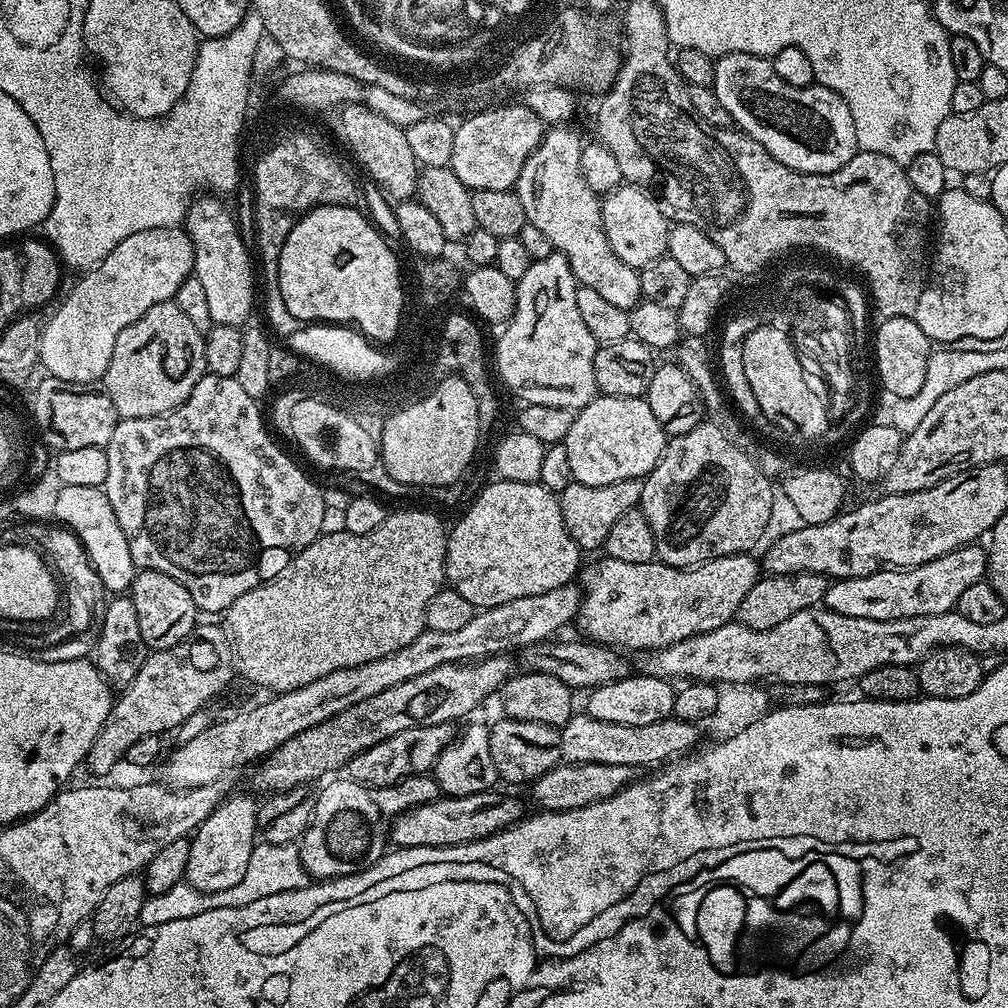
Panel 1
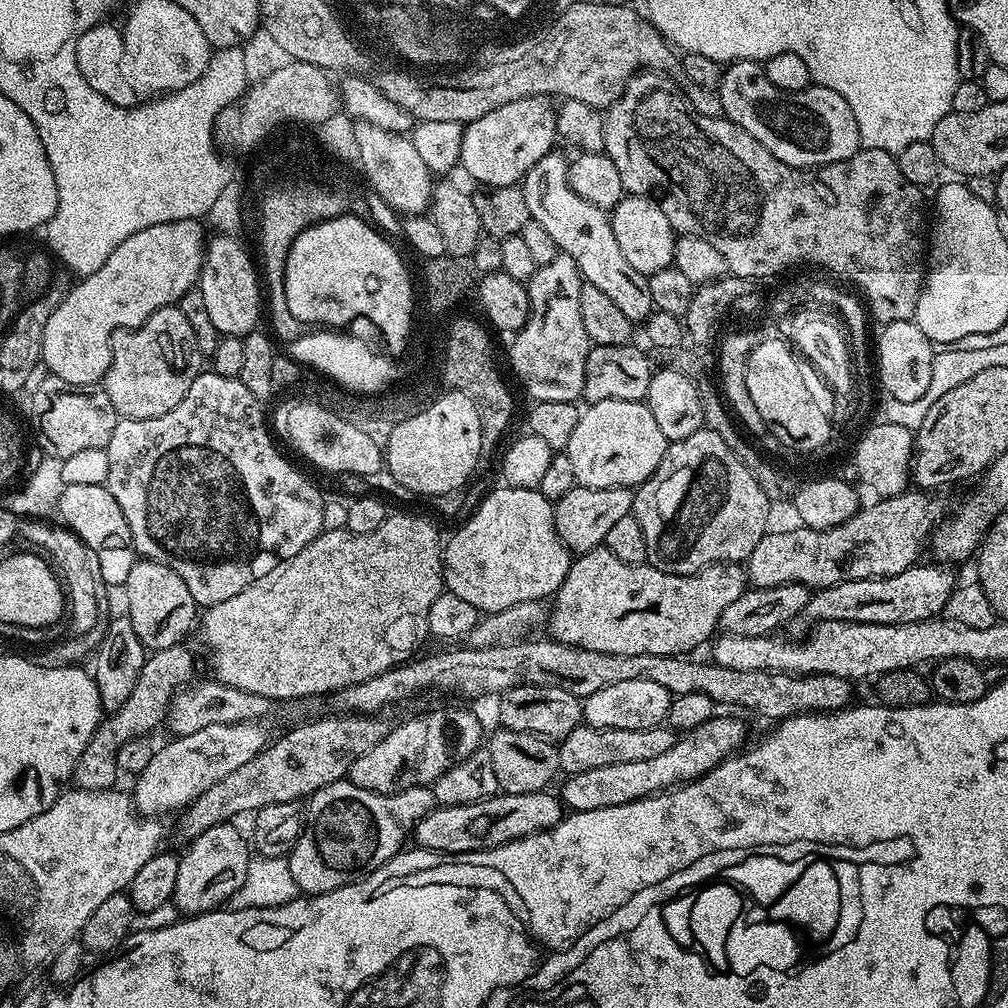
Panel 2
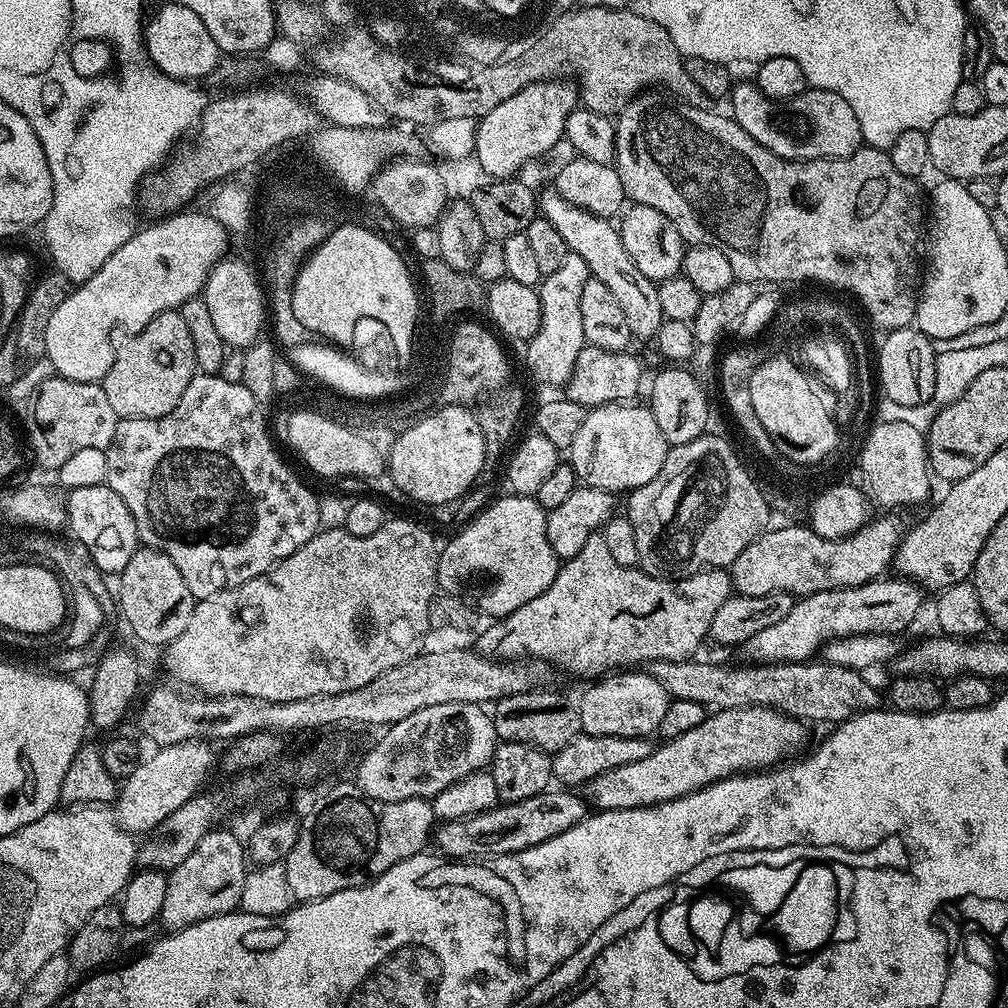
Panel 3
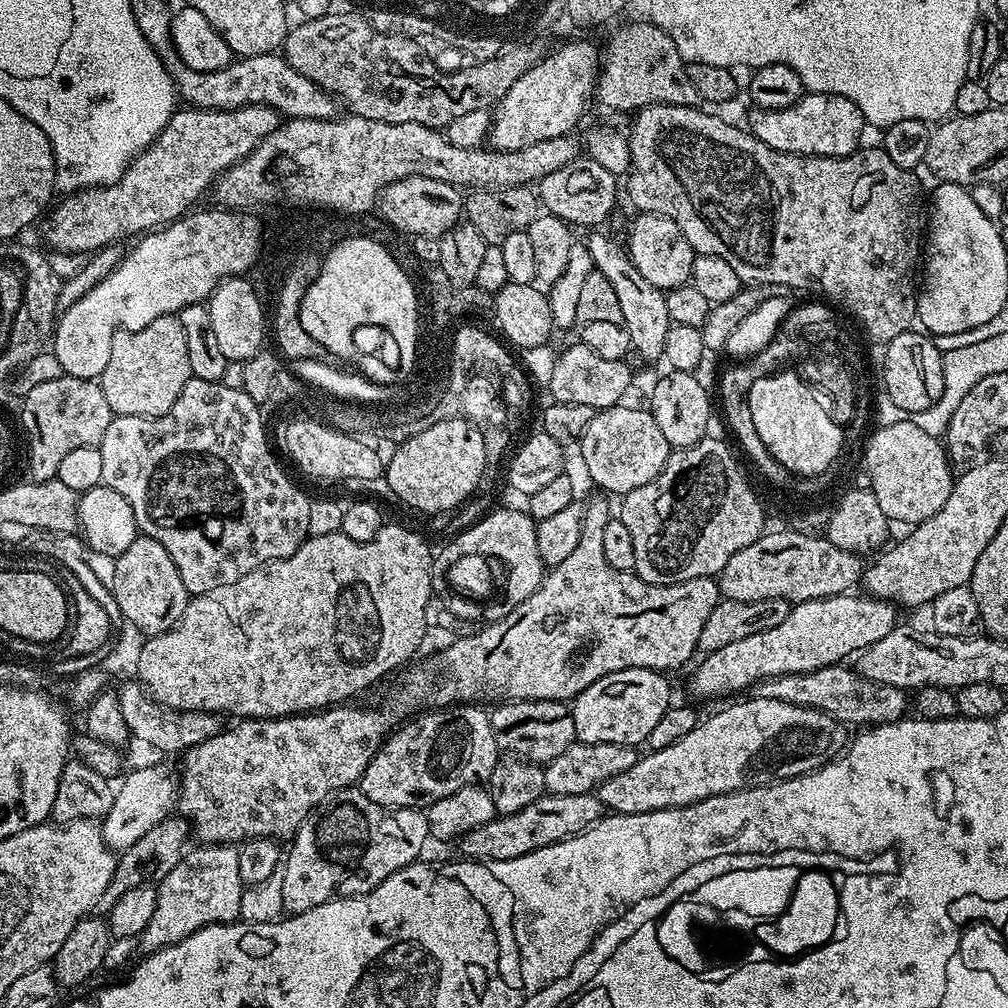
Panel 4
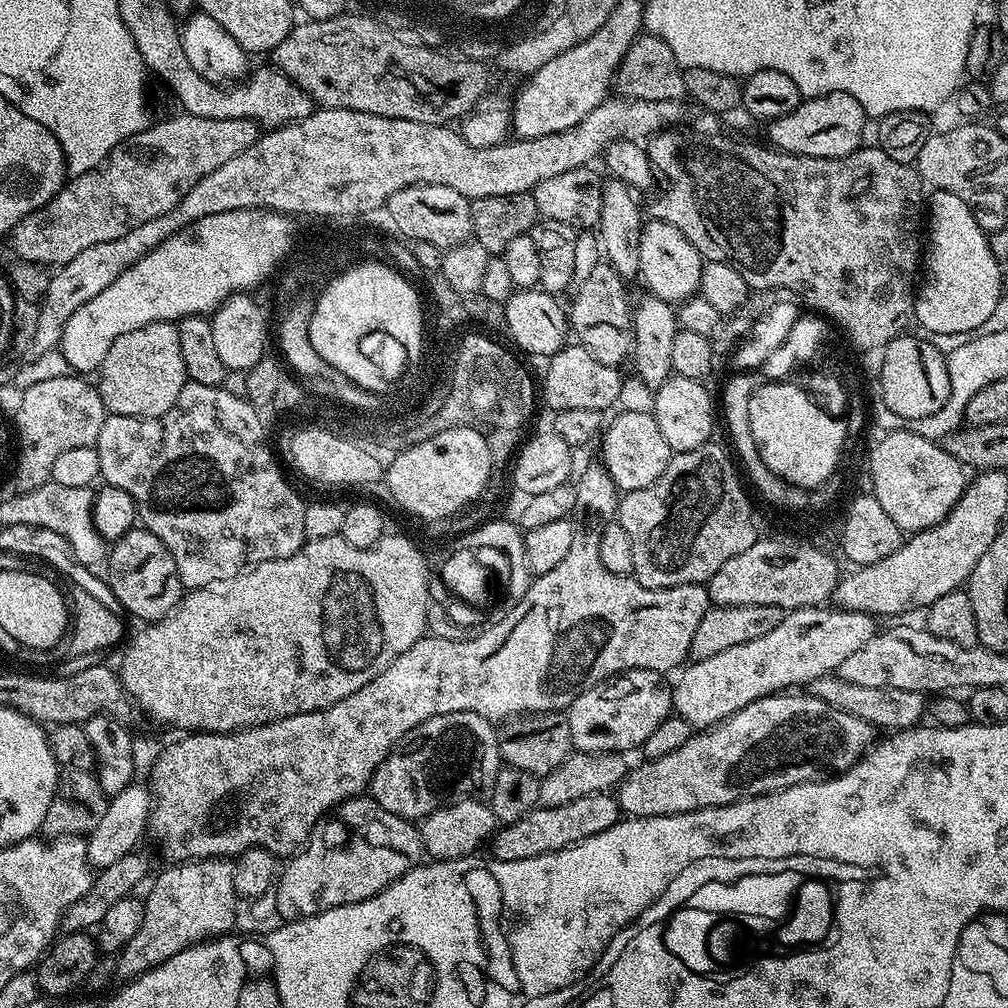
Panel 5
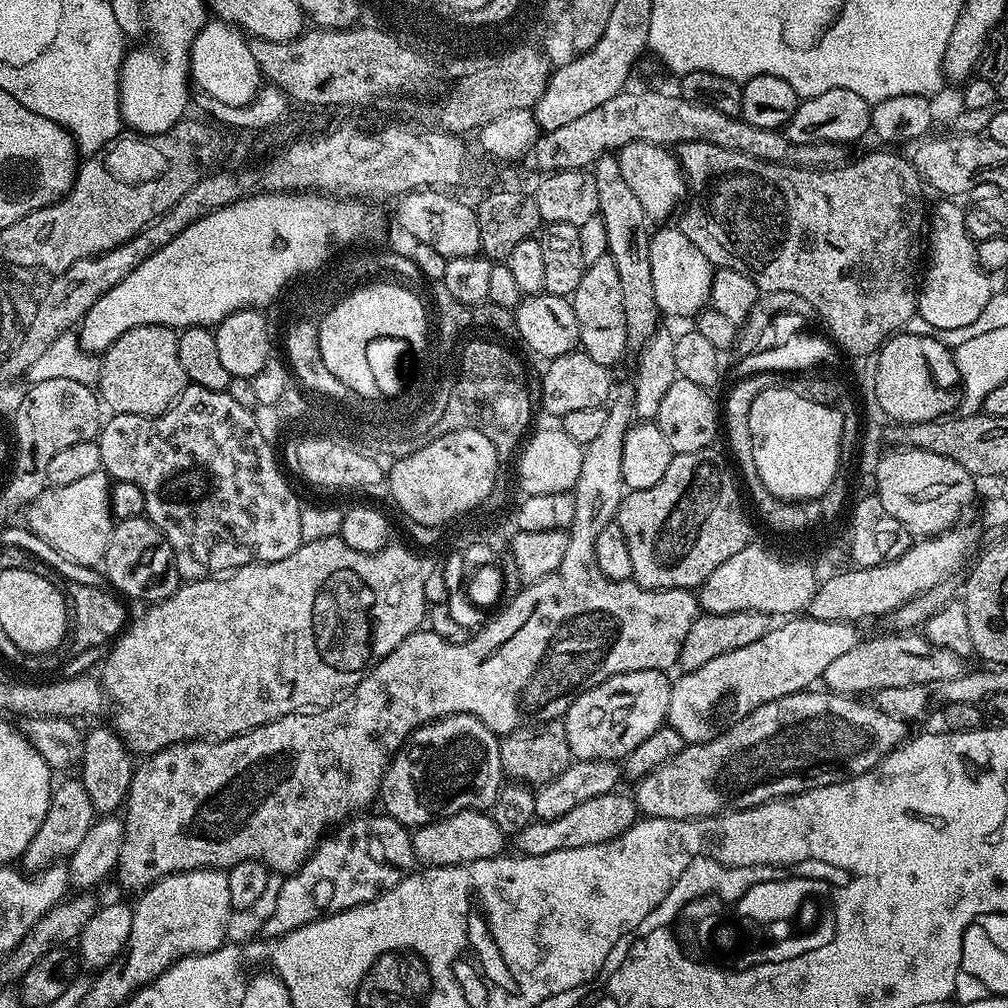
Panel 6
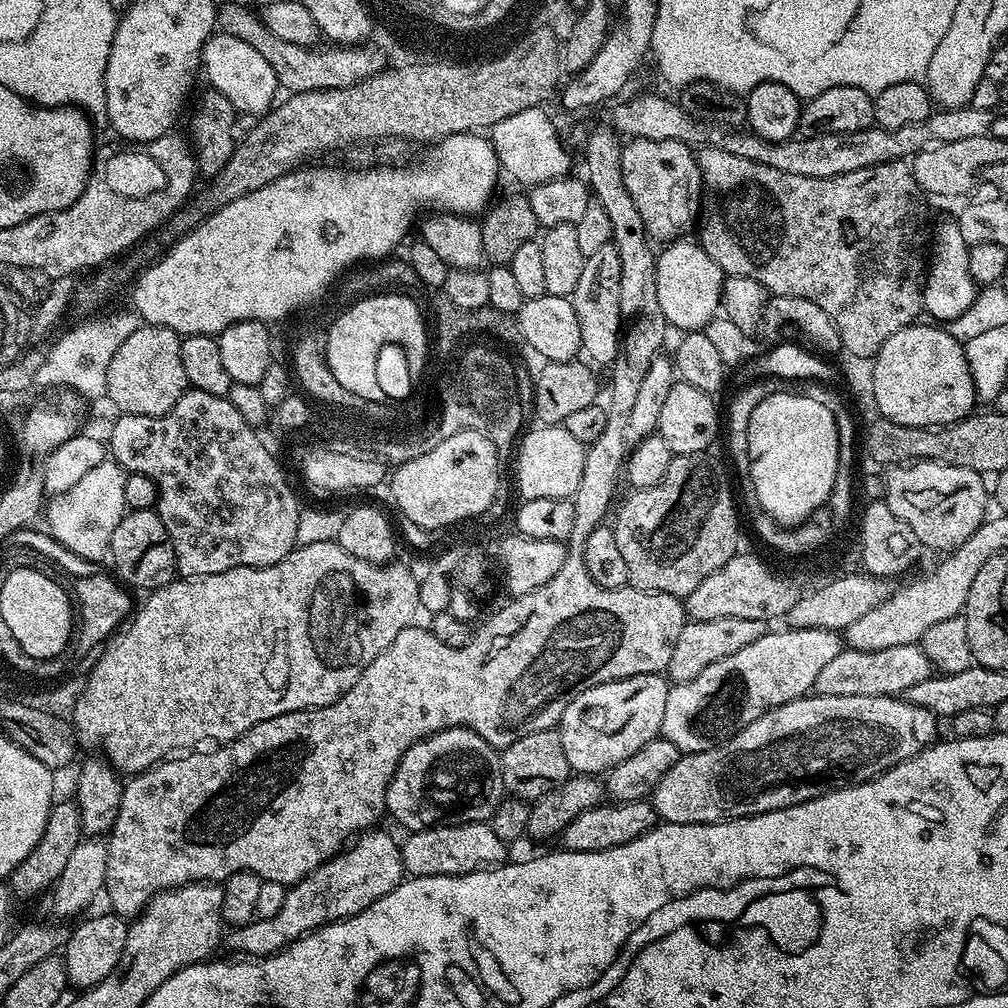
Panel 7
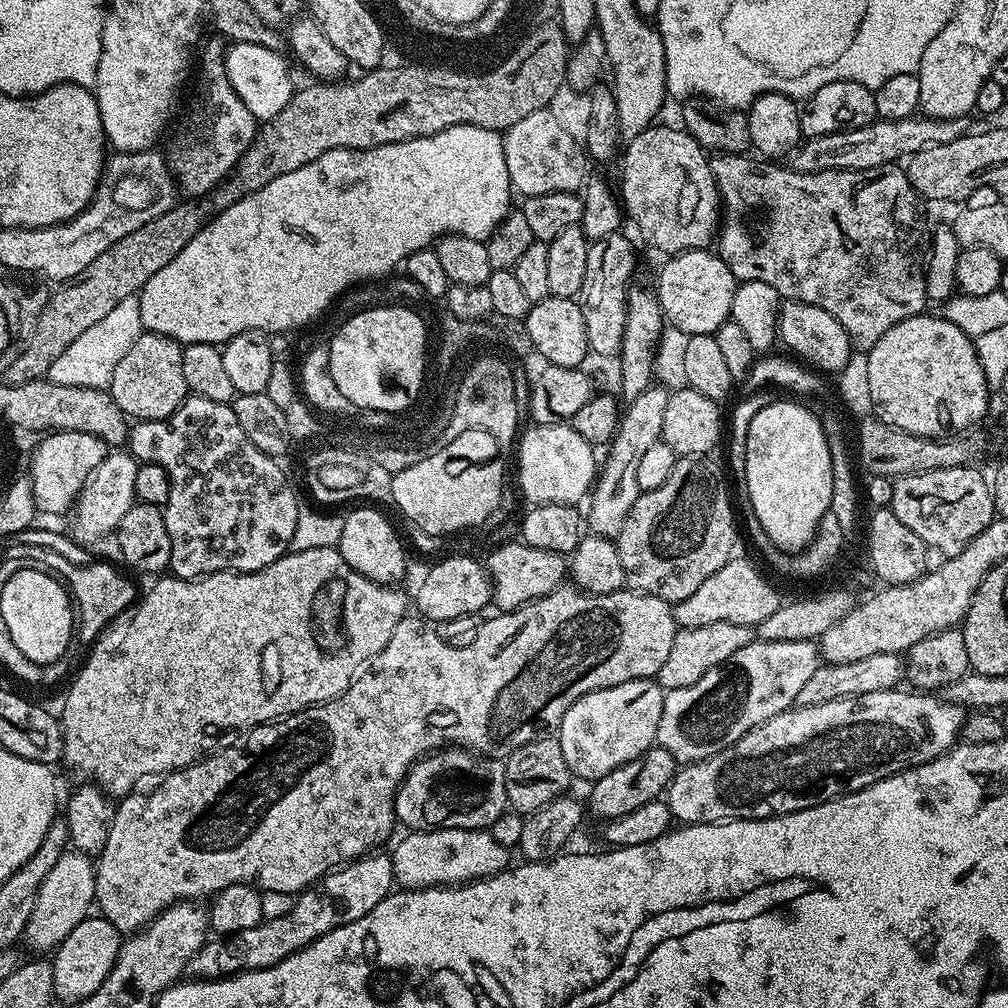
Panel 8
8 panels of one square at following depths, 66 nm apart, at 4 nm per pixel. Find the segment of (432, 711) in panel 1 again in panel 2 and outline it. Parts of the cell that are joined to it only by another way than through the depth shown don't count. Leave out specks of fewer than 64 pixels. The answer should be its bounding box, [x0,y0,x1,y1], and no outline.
[180,714,390,842]

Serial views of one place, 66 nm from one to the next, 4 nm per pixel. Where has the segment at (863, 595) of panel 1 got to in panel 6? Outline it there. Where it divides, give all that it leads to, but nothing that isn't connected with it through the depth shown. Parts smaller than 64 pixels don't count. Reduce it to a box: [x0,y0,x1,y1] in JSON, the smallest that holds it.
[666,614,858,745]

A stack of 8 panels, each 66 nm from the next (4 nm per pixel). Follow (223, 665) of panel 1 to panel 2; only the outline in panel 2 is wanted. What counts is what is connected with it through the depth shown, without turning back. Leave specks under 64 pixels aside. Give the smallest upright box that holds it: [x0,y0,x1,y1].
[75,643,196,792]

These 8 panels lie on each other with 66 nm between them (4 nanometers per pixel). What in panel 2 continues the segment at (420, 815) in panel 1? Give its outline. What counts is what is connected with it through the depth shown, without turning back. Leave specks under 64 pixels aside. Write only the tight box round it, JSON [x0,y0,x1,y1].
[414,790,565,854]

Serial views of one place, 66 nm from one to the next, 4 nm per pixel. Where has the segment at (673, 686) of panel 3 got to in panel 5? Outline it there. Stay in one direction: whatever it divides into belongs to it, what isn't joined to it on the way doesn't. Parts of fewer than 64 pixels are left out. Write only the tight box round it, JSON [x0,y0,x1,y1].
[806,674,926,733]

